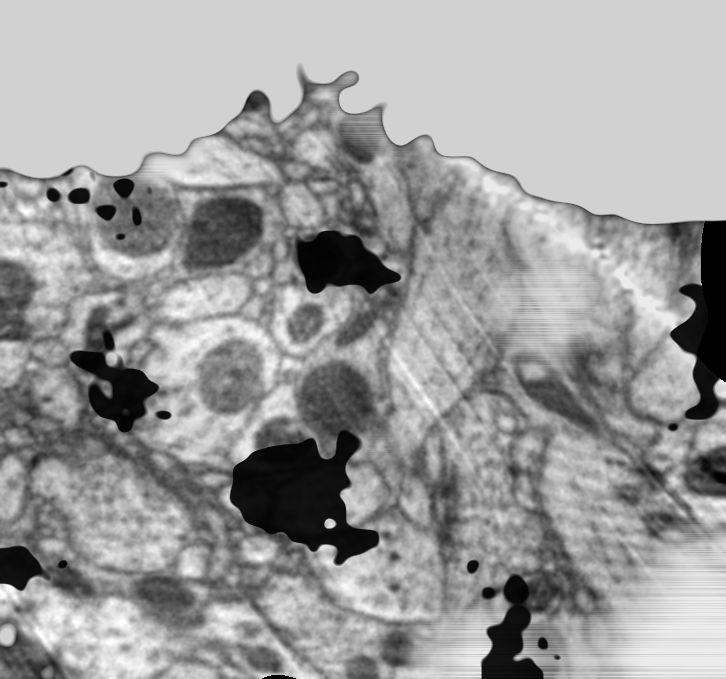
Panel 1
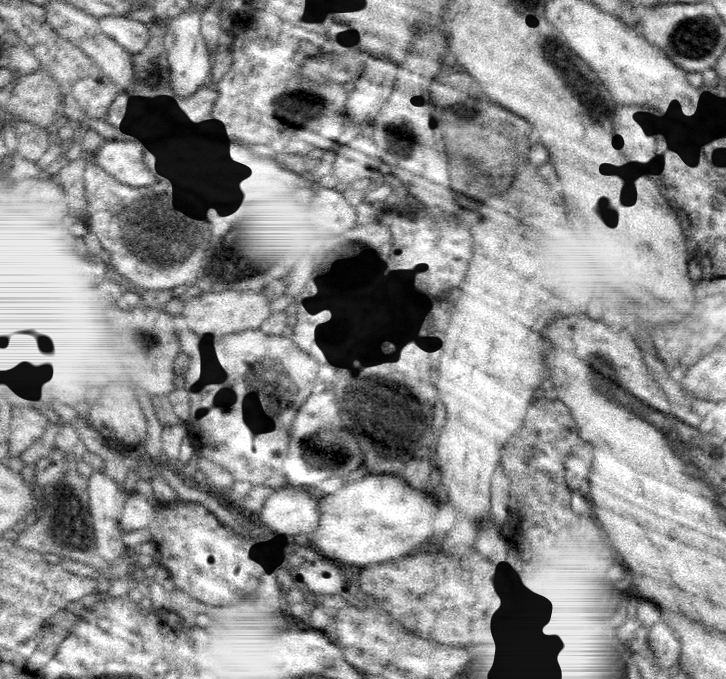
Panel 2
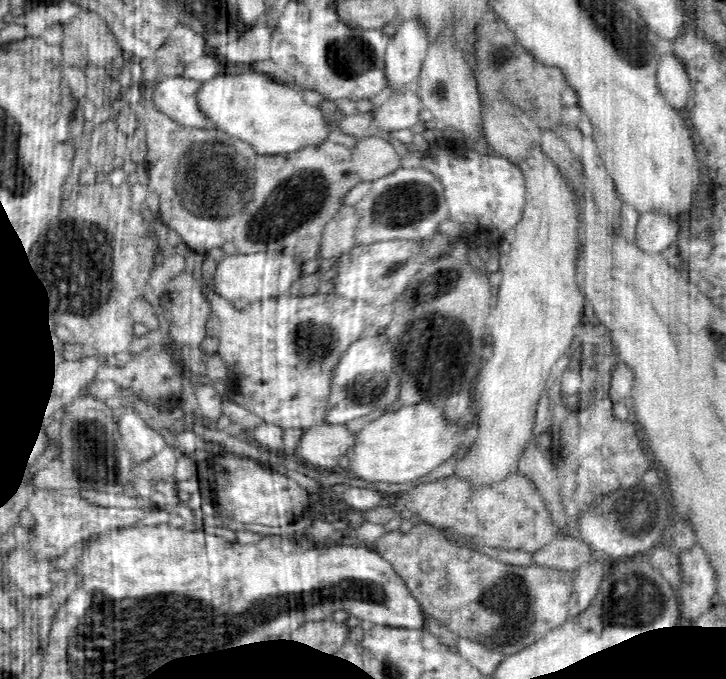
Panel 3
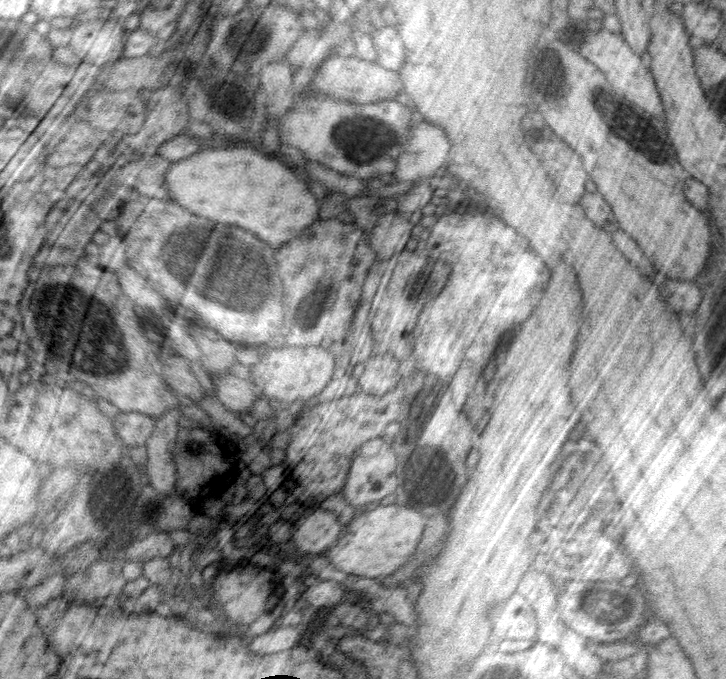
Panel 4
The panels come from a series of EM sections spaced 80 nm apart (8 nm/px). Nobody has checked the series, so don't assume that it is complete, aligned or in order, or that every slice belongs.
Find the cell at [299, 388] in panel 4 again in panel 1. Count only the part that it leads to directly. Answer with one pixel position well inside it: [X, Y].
[187, 301]

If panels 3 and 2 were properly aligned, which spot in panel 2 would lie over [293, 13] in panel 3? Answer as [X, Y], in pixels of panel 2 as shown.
[235, 76]

